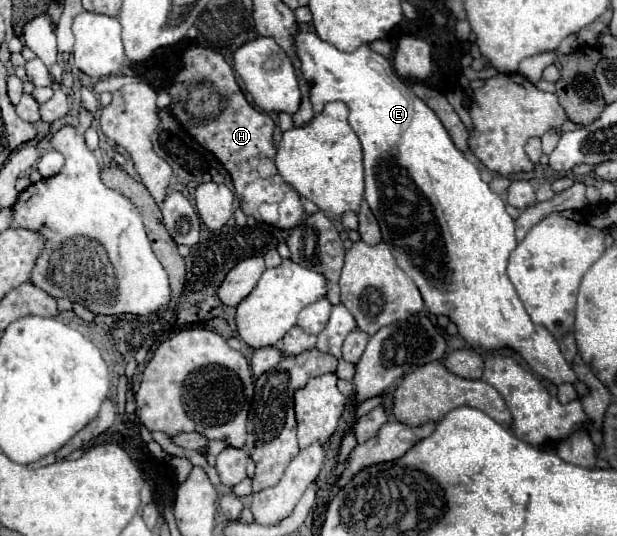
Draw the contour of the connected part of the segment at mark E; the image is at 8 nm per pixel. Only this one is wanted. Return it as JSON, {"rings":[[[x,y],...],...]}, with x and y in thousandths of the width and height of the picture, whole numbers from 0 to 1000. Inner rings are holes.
{"rings":[[[483,45],[476,90],[480,108],[486,112],[486,134],[493,149],[502,153],[502,190],[509,209],[519,213],[525,198],[541,187],[558,190],[567,205],[567,235],[590,276],[590,369],[619,425],[622,451],[639,474],[645,496],[674,526],[694,578],[707,590],[726,590],[729,601],[739,604],[752,638],[765,649],[830,649],[882,709],[891,709],[901,720],[924,713],[937,724],[940,739],[950,735],[950,720],[930,701],[904,649],[904,638],[882,608],[859,597],[820,511],[823,474],[836,463],[833,410],[823,403],[814,369],[794,358],[791,343],[778,332],[775,313],[736,272],[703,205],[674,183],[668,153],[676,151],[652,149],[635,131],[632,112],[606,97],[596,82],[587,82],[574,97],[551,97],[545,86],[519,75],[512,60],[506,60],[502,45]]]}

